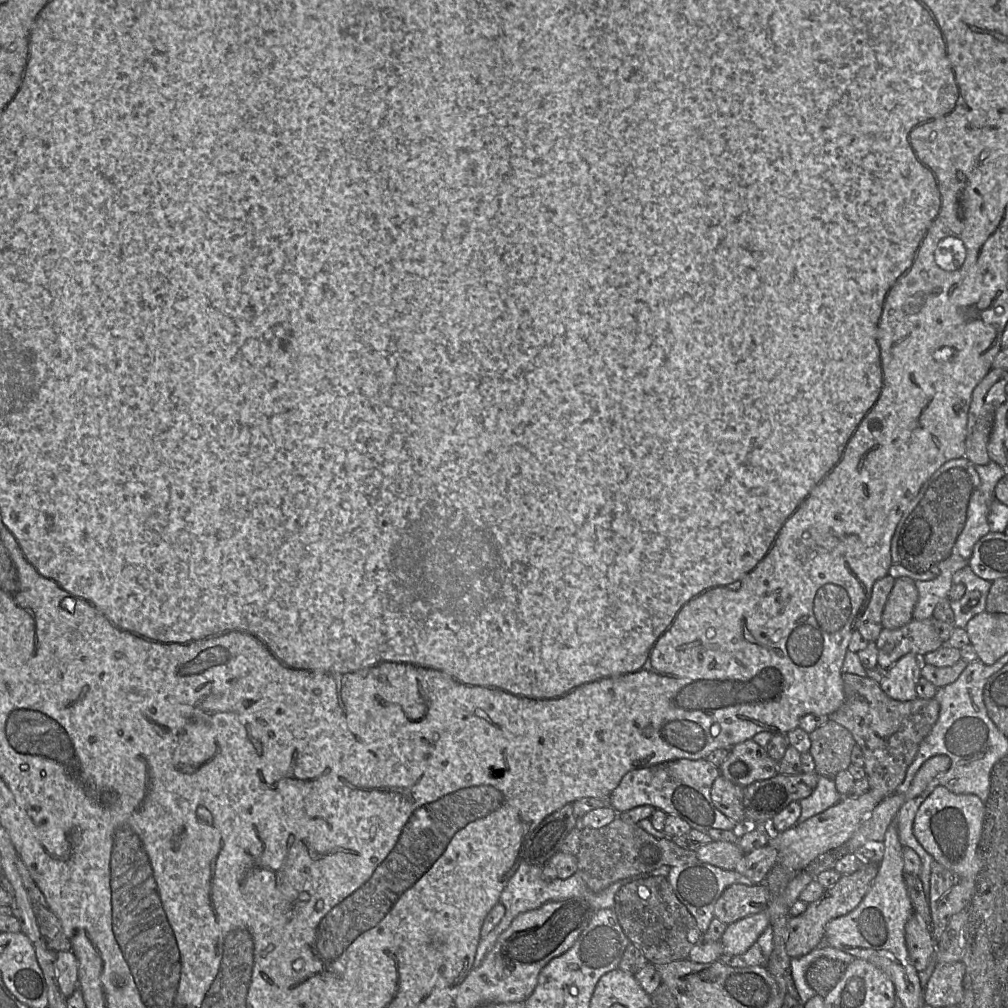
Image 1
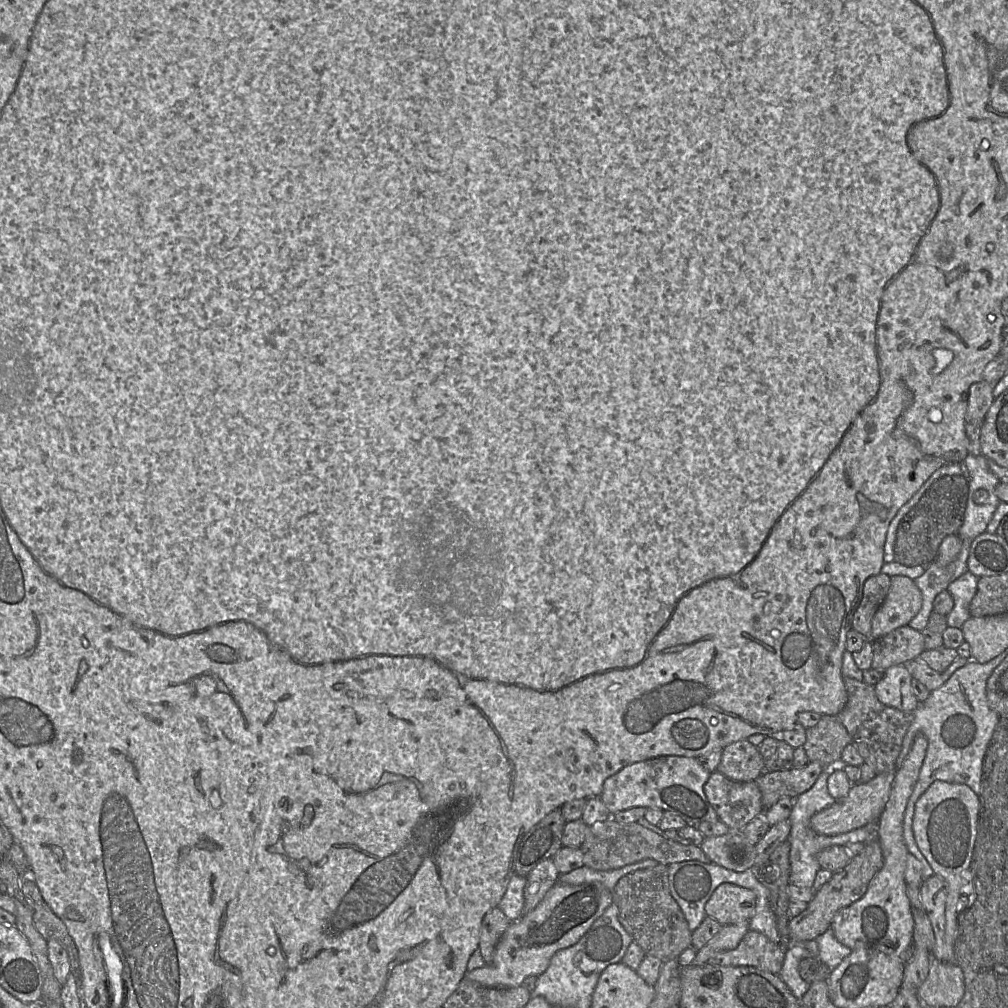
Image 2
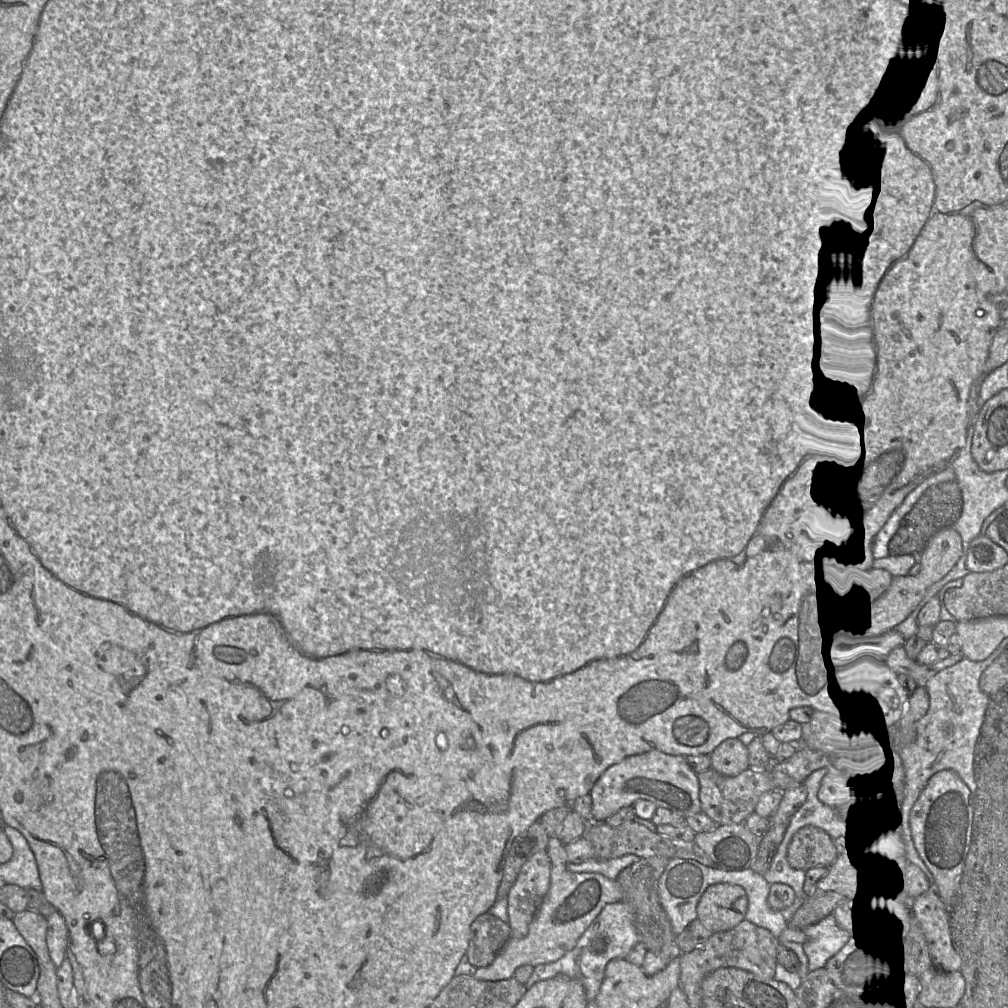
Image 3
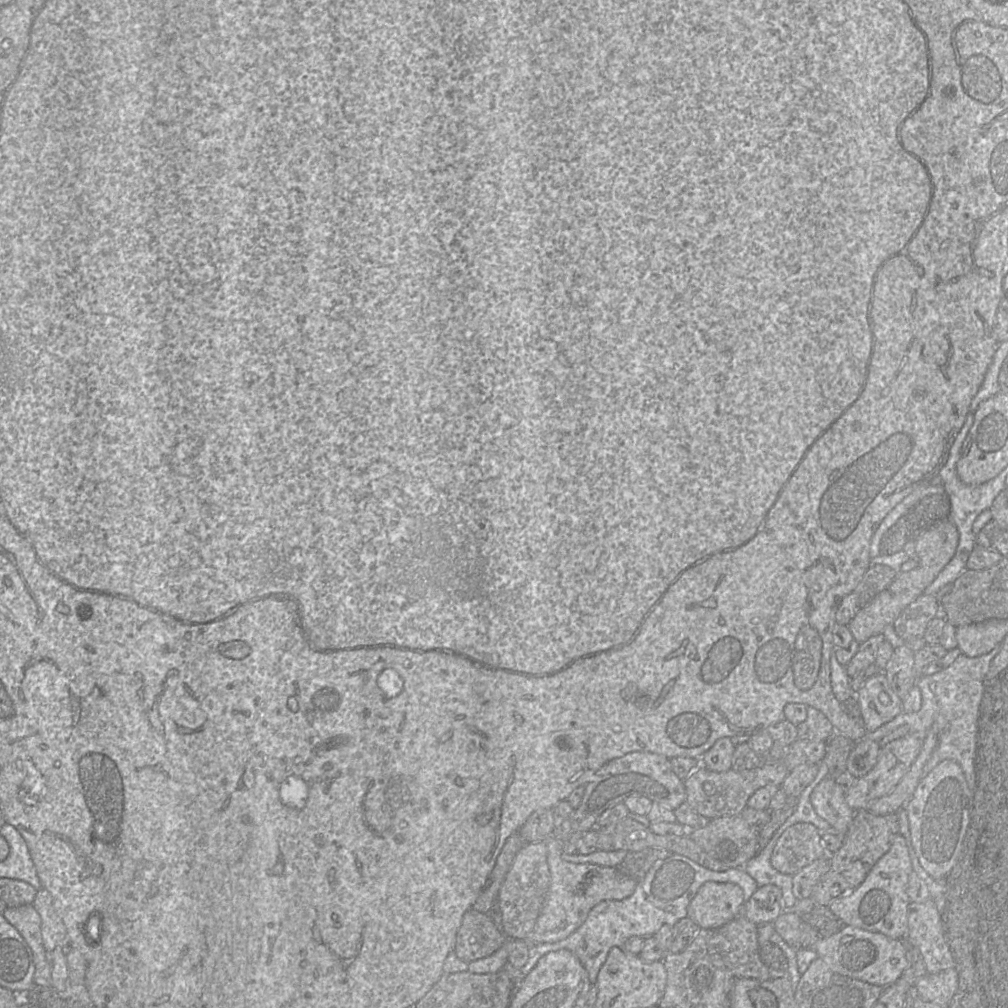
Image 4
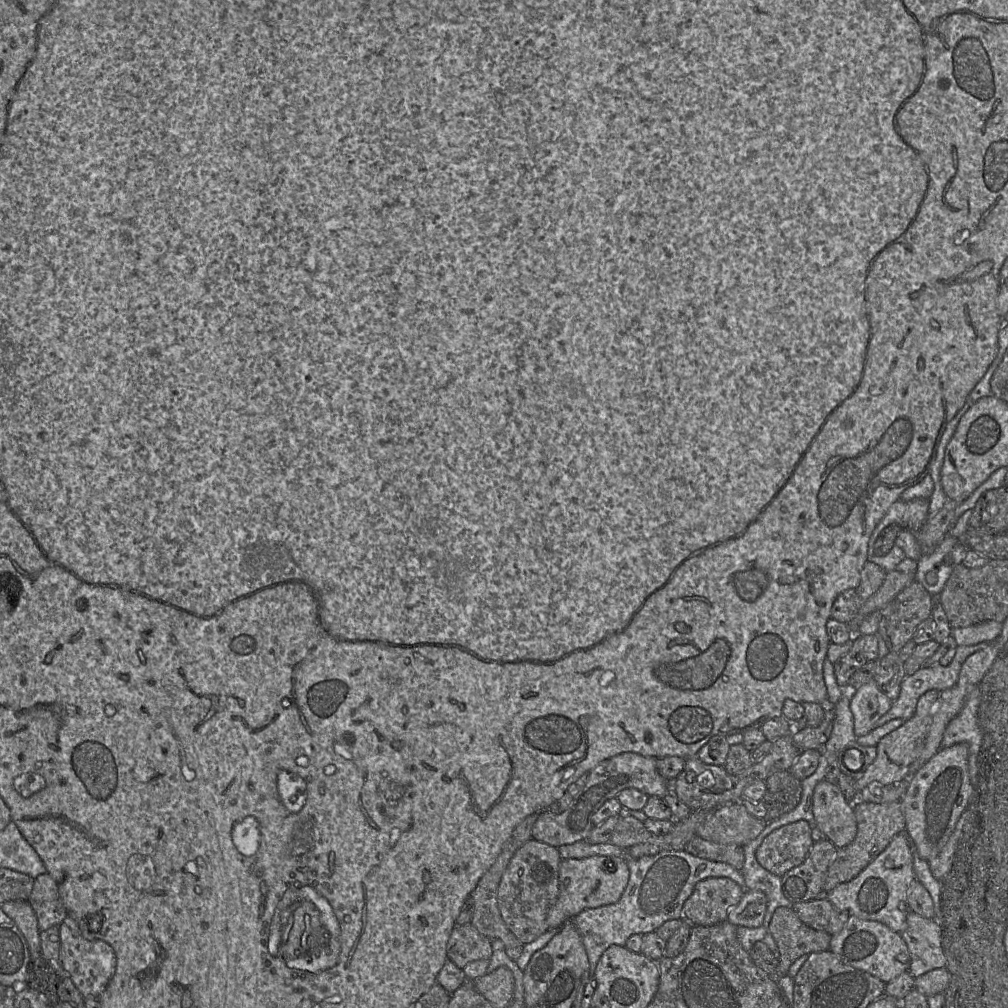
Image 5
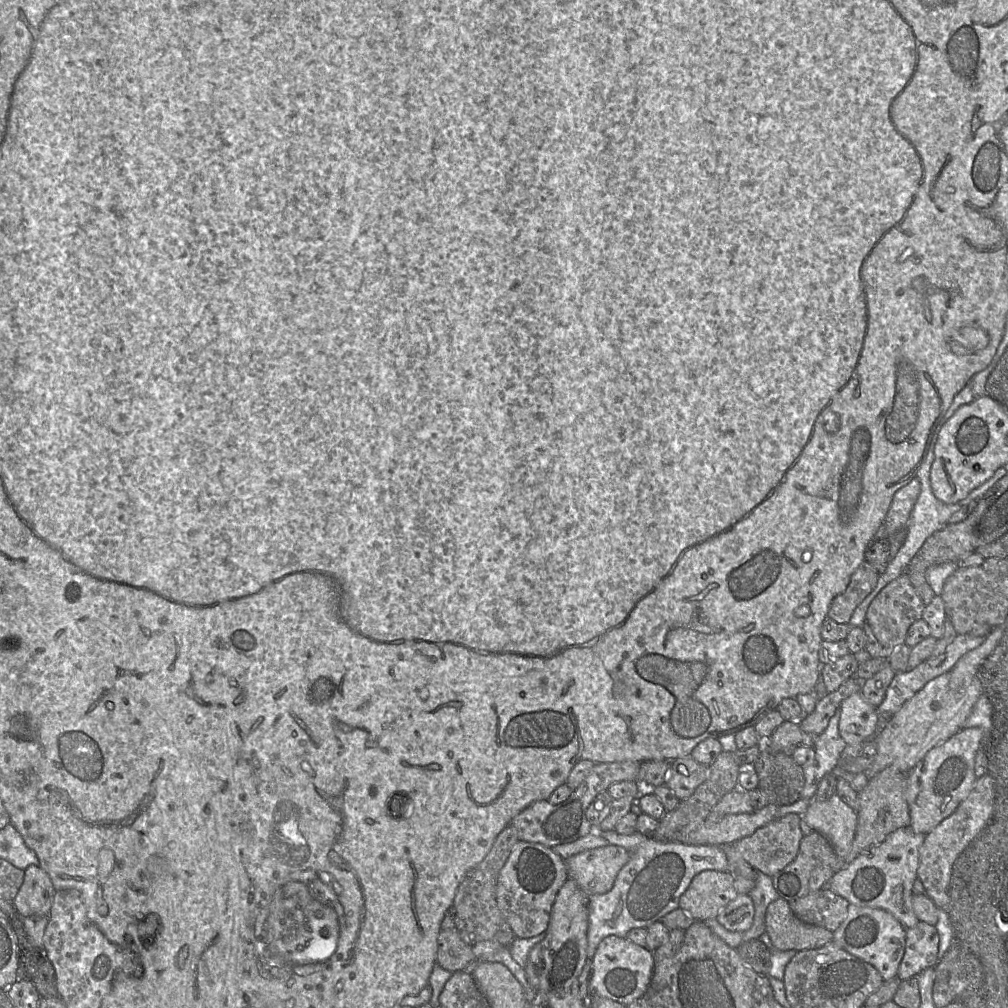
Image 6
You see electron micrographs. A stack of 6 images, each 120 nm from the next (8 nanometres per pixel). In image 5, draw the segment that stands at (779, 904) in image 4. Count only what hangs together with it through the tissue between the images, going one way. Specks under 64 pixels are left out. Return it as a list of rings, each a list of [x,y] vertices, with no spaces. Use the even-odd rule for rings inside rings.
[[[744,889],[741,900],[728,912],[726,921],[735,926],[757,928],[763,924],[766,909],[765,893]]]

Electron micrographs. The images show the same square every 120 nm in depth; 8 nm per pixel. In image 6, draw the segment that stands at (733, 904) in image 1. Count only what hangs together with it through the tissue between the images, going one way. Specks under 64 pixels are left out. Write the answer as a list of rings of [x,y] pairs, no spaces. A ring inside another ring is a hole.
[[[705,870],[694,876],[679,899],[679,907],[695,921],[703,922],[708,919],[716,919],[718,913],[738,895],[733,877],[728,871]]]

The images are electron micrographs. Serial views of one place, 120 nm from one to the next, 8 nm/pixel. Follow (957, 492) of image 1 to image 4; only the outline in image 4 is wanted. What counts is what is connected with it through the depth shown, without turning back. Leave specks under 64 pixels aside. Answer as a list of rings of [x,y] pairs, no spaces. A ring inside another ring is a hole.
[[[929,481],[919,485],[887,514],[874,532],[870,543],[871,558],[902,550],[908,541],[915,540],[935,523],[948,519],[950,510],[950,499],[943,482],[933,485]]]

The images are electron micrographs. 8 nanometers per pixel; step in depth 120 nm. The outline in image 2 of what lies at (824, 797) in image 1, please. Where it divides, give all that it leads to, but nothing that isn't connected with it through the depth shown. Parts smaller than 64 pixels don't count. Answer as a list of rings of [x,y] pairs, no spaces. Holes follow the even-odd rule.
[[[825,768],[814,785],[794,799],[789,817],[790,832],[787,839],[790,842],[790,847],[795,849],[798,837],[803,841],[803,850],[810,847],[819,847],[820,849],[831,845],[831,838],[814,832],[810,827],[812,816],[836,801],[829,794],[827,788],[830,774],[831,768]]]

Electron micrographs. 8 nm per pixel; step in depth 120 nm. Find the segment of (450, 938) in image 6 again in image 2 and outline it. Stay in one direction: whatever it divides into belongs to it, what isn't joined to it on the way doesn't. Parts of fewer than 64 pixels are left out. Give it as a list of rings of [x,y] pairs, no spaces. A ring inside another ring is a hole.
[[[497,907],[489,910],[482,919],[478,949],[486,964],[492,961],[500,938],[511,921]]]

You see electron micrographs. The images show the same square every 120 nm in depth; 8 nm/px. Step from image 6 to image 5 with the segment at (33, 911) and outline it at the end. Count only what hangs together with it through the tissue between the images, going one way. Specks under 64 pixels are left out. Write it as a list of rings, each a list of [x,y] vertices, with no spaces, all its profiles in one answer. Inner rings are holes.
[[[47,872],[34,879],[28,902],[36,914],[40,932],[59,927],[68,916],[59,897],[57,883]]]

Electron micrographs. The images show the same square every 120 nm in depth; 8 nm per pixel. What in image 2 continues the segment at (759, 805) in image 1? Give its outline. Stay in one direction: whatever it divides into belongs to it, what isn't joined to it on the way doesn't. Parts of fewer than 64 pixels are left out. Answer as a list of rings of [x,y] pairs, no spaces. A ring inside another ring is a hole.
[[[809,761],[802,768],[765,771],[755,780],[762,794],[763,812],[782,797],[795,799],[810,789],[824,770],[819,762]]]

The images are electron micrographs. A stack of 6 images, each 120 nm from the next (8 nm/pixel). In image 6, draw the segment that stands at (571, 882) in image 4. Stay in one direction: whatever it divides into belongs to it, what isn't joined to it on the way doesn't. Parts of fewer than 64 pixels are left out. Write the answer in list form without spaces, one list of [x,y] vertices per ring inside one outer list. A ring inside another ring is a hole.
[[[607,845],[573,855],[565,860],[568,877],[589,897],[610,891],[621,868],[629,861],[629,852],[617,845]]]

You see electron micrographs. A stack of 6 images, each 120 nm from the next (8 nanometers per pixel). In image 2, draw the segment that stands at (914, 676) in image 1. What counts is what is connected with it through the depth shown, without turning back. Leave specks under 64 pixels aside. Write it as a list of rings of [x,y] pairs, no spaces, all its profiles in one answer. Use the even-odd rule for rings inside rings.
[[[903,664],[887,668],[883,678],[874,686],[878,700],[903,712],[914,712],[920,702],[913,694],[912,679]]]

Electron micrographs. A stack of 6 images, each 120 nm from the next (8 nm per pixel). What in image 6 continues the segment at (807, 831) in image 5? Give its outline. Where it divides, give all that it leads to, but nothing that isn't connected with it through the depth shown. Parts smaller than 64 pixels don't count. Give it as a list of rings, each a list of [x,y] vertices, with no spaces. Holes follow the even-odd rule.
[[[789,813],[758,828],[752,835],[734,842],[733,846],[753,869],[772,877],[796,858],[804,836],[800,828],[801,820],[802,815]]]

